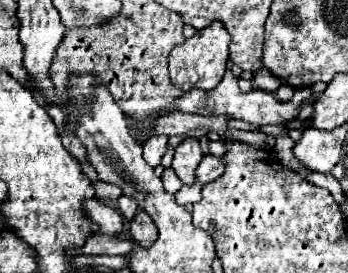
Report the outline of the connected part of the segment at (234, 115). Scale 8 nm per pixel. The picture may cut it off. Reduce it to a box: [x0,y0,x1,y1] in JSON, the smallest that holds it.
[173,69,299,125]

